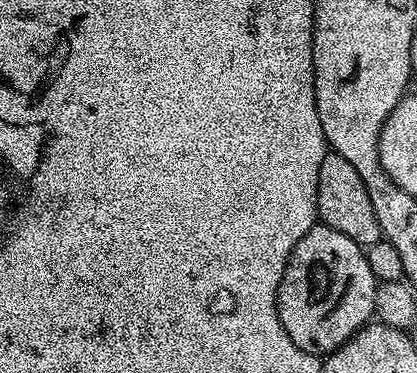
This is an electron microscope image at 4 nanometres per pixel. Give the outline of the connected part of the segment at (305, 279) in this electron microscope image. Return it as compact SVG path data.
M316 223L315 226L307 232L301 239L301 243L297 243L297 247L293 247L293 251L289 255L289 263L283 272L283 278L279 281L279 290L277 291L277 311L281 319L281 327L285 327L285 331L289 335L289 339L293 339L293 343L297 343L297 347L306 353L314 353L316 355L326 355L339 349L344 343L353 336L358 329L363 328L375 317L375 287L376 279L373 271L369 271L369 263L367 262L367 254L364 246L353 243L353 239L341 235L341 231L333 231L328 225Z

